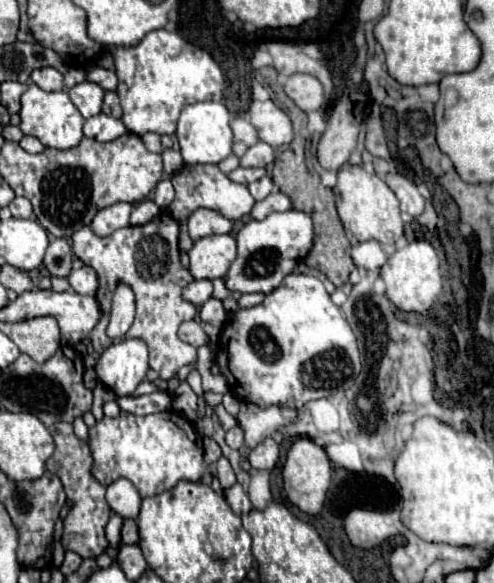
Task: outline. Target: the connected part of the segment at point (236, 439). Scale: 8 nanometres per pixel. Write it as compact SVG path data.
M233 427L225 433L225 443L231 447L231 449L241 449L243 445L243 433L239 427Z

